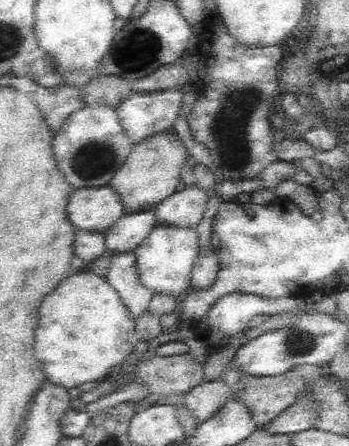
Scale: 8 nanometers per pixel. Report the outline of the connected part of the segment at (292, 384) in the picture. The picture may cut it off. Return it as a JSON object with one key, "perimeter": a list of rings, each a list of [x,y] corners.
{"perimeter":[[[234,362],[226,364],[224,371],[219,375],[218,379],[227,383],[230,388],[230,397],[242,400],[242,403],[248,406],[252,419],[256,422],[258,428],[264,428],[266,423],[270,423],[274,417],[280,415],[282,411],[289,408],[290,405],[296,403],[300,398],[302,389],[314,379],[318,377],[325,368],[318,365],[303,364],[294,366],[291,371],[286,371],[282,375],[258,377],[250,376],[242,368],[238,368]]]}

